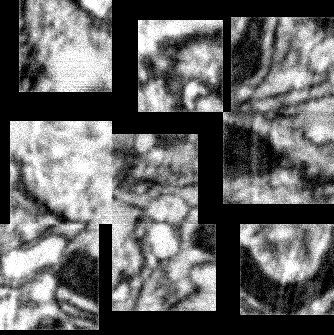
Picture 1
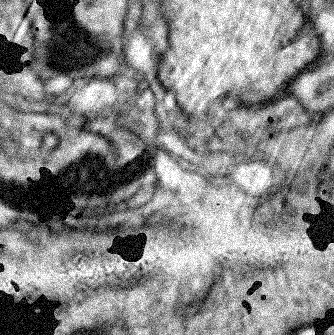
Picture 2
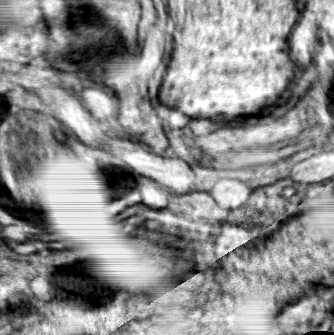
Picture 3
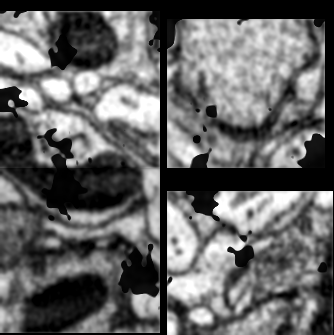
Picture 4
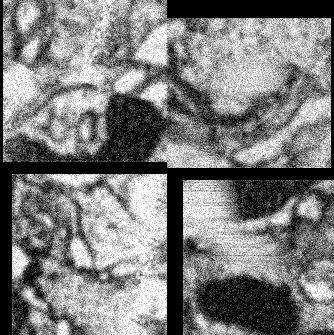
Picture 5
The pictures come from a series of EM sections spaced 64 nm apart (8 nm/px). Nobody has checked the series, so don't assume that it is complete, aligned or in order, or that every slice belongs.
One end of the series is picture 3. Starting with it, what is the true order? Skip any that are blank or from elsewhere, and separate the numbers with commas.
3, 1, 2, 5, 4

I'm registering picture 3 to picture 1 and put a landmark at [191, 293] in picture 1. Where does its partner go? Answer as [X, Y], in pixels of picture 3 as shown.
[119, 132]

